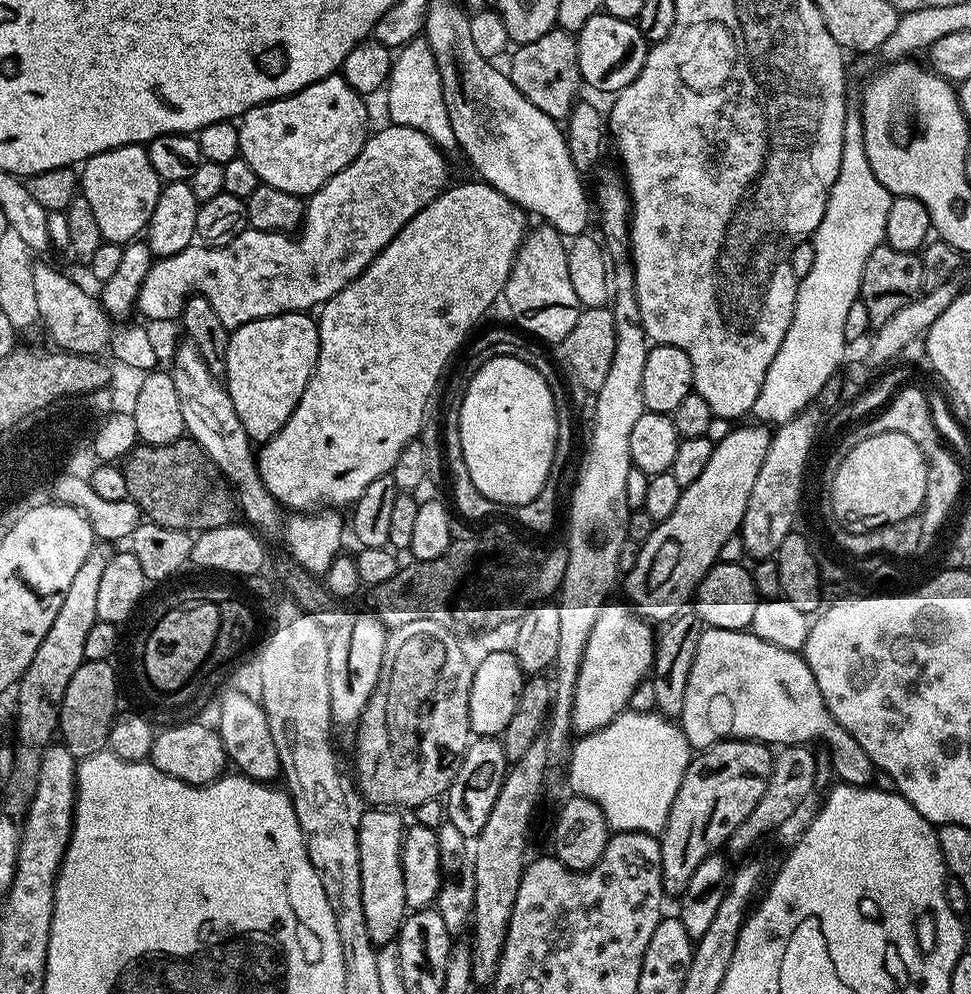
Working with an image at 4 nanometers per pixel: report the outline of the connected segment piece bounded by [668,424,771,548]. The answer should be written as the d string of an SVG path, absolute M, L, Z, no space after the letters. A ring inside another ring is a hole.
M753 425L735 427L724 440L713 445L705 469L690 486L681 491L678 506L668 518L672 520L672 528L676 528L676 536L684 536L684 532L696 532L700 540L692 540L692 544L712 544L712 548L716 548L720 532L736 534L739 531L750 492L771 440L771 431L765 425ZM688 512L692 512L692 516L688 516Z

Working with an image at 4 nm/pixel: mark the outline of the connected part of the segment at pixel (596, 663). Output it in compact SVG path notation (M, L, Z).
M627 603L602 605L594 630L590 630L590 638L586 638L582 666L578 666L572 707L572 727L577 733L587 734L605 728L628 708L635 688L649 679L657 642L652 629L653 625Z

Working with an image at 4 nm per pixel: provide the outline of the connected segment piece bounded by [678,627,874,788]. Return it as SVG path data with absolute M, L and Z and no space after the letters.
M705 627L702 638L698 638L698 650L694 650L694 666L690 666L690 682L686 682L686 702L682 705L682 714L678 717L678 723L683 728L688 743L696 750L710 748L719 740L758 740L769 746L804 746L812 742L808 740L821 740L828 747L829 754L832 755L832 768L836 771L835 779L839 783L853 784L855 788L862 788L873 783L874 765L870 754L866 754L866 750L862 750L862 746L858 746L855 738L830 714L830 710L822 698L822 690L818 690L818 682L814 678L810 666L804 661L803 655L800 652L782 650L770 642L762 642L762 638L758 638L750 630L735 632L734 630Z

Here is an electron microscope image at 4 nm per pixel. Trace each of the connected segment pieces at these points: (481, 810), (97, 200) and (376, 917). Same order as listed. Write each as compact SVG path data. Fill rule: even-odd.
M476 738L468 745L462 766L446 793L446 820L460 834L475 838L482 826L486 826L486 818L490 818L490 809L498 799L498 790L502 790L502 782L509 767L510 761L506 758L504 745L499 739Z
M139 144L111 148L82 164L82 199L94 210L101 241L110 244L129 244L147 229L161 187L160 175L150 166L147 147Z
M375 806L361 811L358 816L356 829L358 830L358 862L362 866L362 911L366 913L366 930L370 930L373 944L383 946L395 941L406 913L409 911L406 902L406 882L402 878L402 842L406 831L406 820L399 811L391 808Z

